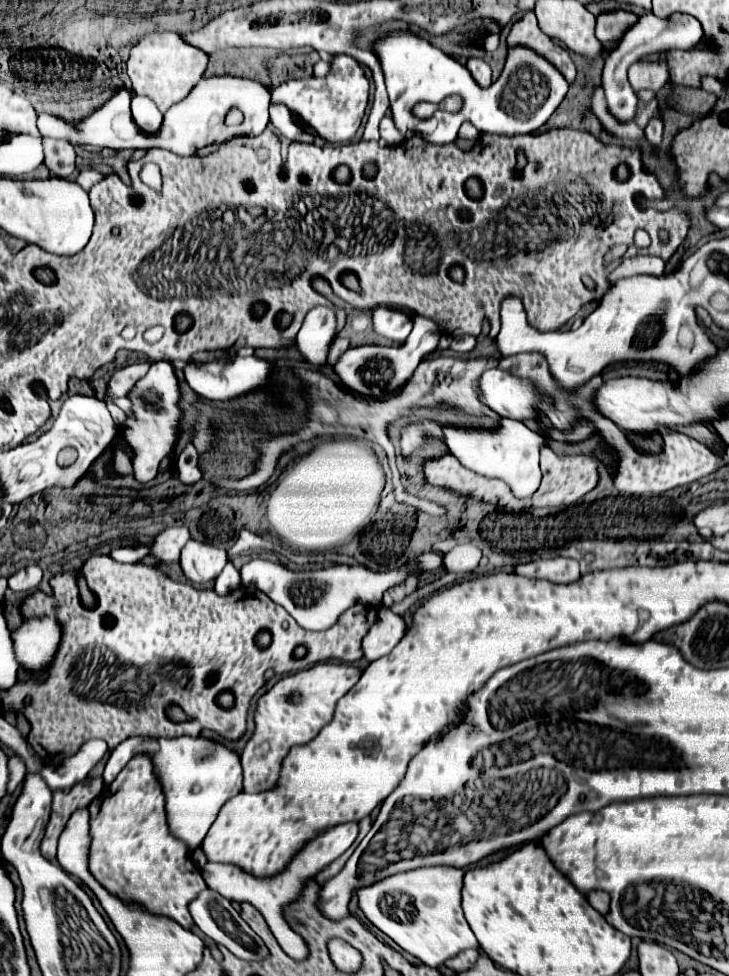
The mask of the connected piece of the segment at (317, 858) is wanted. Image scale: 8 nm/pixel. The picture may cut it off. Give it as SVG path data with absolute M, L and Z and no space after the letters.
M355 822L333 826L333 830L329 830L329 834L321 834L321 838L317 838L317 842L309 842L309 846L305 846L305 854L301 854L301 858L293 858L293 862L289 864L289 870L285 870L285 874L277 874L277 878L249 878L249 874L245 874L243 870L237 870L235 866L225 866L225 864L207 864L203 870L203 878L211 890L219 892L227 900L239 902L239 904L241 902L253 904L263 914L269 930L273 932L273 936L277 938L277 942L281 946L281 950L295 960L305 960L309 956L309 950L305 950L305 940L287 924L287 920L283 918L283 908L301 898L305 882L309 878L315 878L317 872L321 872L327 864L331 864L335 858L339 858L353 844L353 840L357 838L357 832L359 832L359 828Z

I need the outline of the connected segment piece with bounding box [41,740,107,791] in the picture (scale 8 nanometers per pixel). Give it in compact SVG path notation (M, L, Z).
M87 740L81 750L65 758L59 766L43 766L41 774L52 791L70 790L81 778L87 778L91 768L103 758L107 746L103 740Z

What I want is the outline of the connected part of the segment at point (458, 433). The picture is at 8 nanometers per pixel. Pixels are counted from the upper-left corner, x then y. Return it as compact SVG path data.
M501 420L497 432L489 430L465 430L465 428L443 428L445 444L451 454L459 460L461 466L483 474L487 478L499 478L507 482L515 496L525 498L539 488L541 470L539 470L539 452L547 444L547 436L529 430L523 422Z

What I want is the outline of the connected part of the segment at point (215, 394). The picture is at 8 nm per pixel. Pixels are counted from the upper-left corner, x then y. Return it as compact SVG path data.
M249 356L249 358L233 358L229 362L225 360L213 360L207 364L201 362L189 362L183 370L187 384L205 400L229 400L229 398L237 398L243 396L247 392L253 392L257 388L267 386L267 376L271 374L271 364L267 360Z

